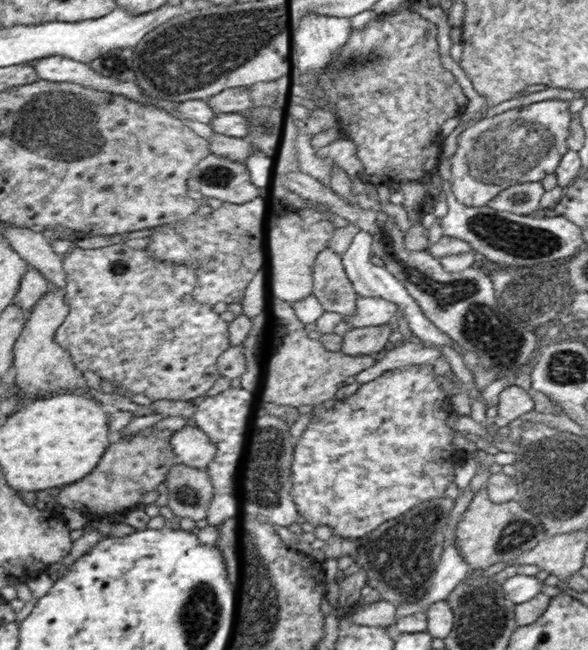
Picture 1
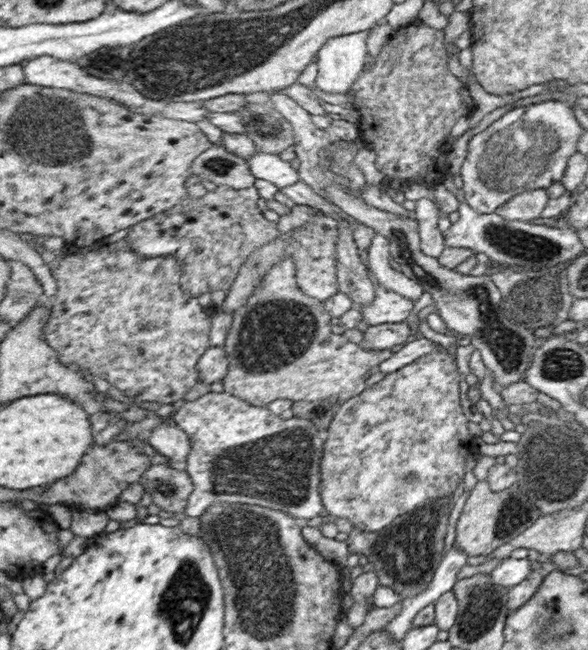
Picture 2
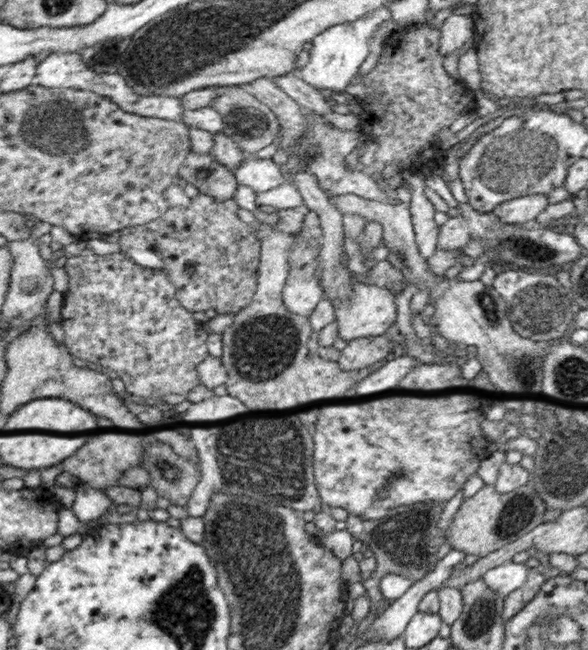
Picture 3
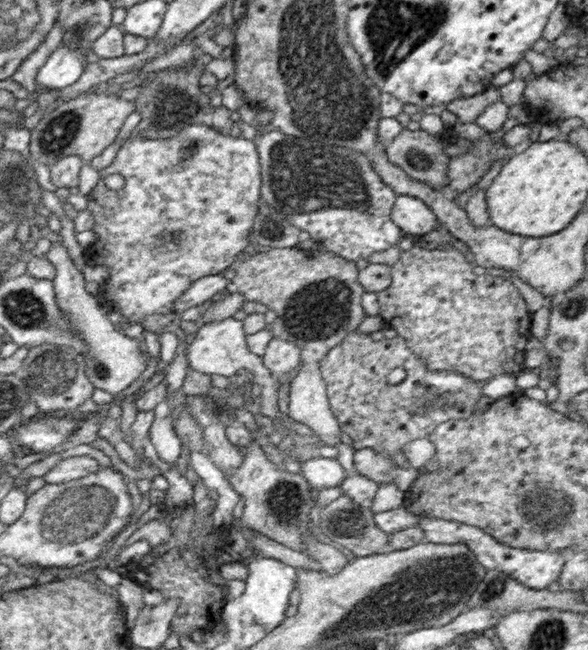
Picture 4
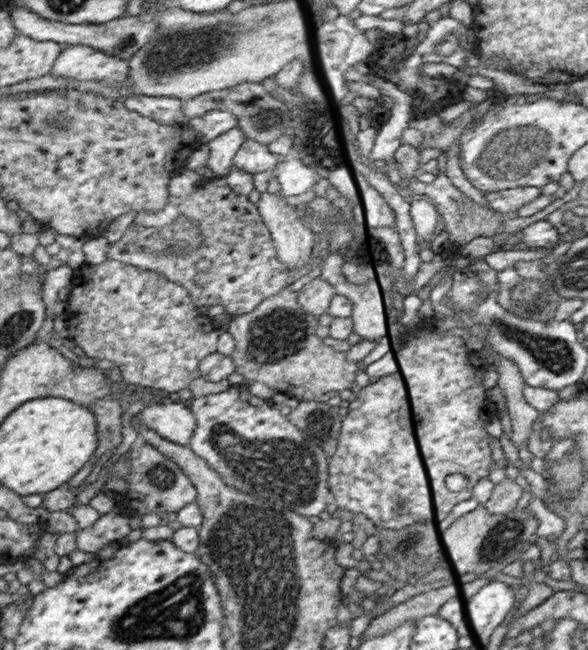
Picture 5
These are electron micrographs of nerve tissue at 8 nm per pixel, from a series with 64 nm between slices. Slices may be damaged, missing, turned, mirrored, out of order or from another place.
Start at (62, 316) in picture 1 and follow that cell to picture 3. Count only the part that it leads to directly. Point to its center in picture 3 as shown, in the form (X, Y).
(39, 367)

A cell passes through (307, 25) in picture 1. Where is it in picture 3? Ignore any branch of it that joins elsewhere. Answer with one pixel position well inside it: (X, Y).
(334, 57)

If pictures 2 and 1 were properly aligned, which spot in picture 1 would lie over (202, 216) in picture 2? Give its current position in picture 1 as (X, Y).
(209, 232)

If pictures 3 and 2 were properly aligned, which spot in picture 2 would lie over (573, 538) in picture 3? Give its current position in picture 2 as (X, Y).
(568, 534)

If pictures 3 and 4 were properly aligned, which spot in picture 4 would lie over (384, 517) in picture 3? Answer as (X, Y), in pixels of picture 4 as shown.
(190, 125)

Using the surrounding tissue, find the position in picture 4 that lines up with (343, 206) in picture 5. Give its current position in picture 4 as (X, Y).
(261, 443)

